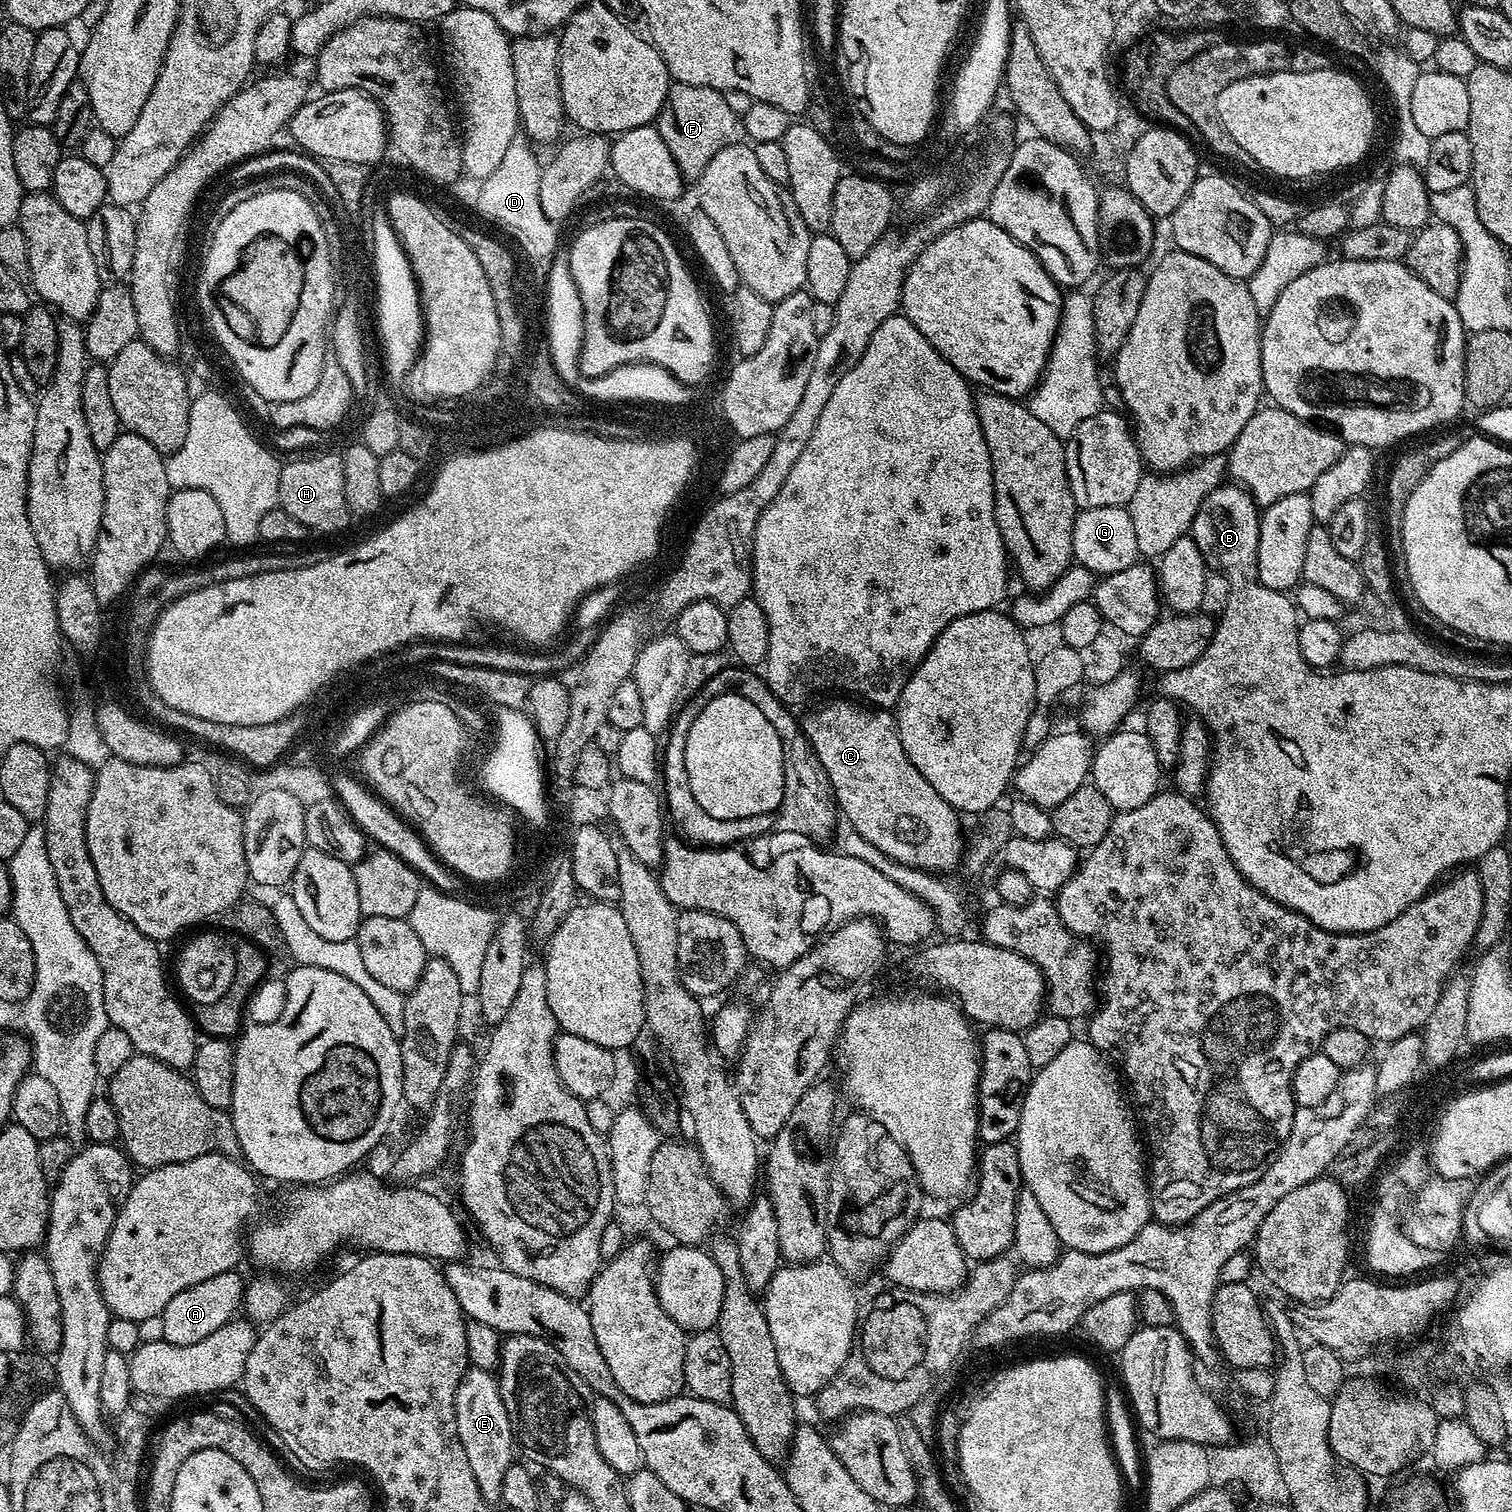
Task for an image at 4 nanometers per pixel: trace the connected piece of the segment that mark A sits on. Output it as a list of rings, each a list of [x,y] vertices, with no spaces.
[[[233,1270],[222,1274],[214,1274],[214,1278],[206,1278],[206,1282],[198,1282],[198,1286],[190,1286],[186,1290],[182,1290],[182,1294],[174,1294],[174,1298],[170,1298],[170,1302],[166,1302],[164,1311],[158,1317],[159,1335],[163,1340],[174,1346],[190,1346],[190,1342],[202,1342],[202,1338],[207,1338],[208,1335],[214,1334],[214,1330],[230,1323],[241,1311],[244,1299],[246,1280],[245,1277],[240,1277],[238,1273],[239,1271]]]

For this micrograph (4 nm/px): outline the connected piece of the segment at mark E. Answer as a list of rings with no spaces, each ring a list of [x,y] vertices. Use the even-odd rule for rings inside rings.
[[[474,1367],[465,1372],[455,1392],[455,1430],[484,1502],[490,1506],[498,1504],[501,1501],[503,1475],[514,1462],[512,1452],[515,1453],[516,1443],[509,1414],[502,1402],[499,1381],[493,1373]]]

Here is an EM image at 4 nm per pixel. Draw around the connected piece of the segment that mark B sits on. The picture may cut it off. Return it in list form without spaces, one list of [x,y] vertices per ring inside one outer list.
[[[1225,482],[1214,489],[1198,506],[1190,529],[1192,541],[1202,550],[1202,558],[1213,573],[1221,572],[1232,583],[1233,589],[1256,588],[1260,581],[1256,578],[1258,566],[1258,530],[1261,509],[1251,494],[1232,482]]]

